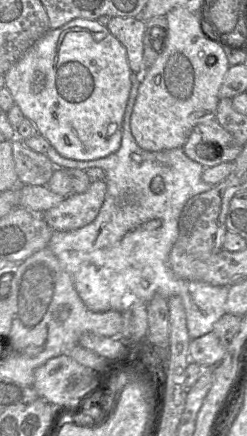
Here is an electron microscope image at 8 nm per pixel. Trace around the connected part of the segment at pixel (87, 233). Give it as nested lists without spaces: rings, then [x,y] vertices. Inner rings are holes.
[[[132,72],[131,83],[121,146],[117,152],[96,160],[78,161],[62,157],[52,146],[48,149],[46,155],[56,162],[56,168],[100,168],[105,172],[107,186],[105,200],[95,220],[76,230],[53,231],[48,248],[70,275],[89,310],[123,313],[137,302],[147,304],[155,295],[166,299],[178,296],[185,309],[190,339],[194,340],[212,332],[214,324],[226,314],[230,286],[214,286],[178,277],[169,266],[169,254],[178,239],[178,222],[185,204],[214,186],[202,179],[205,167],[191,160],[182,148],[149,152],[139,147],[130,123],[141,75]]]

